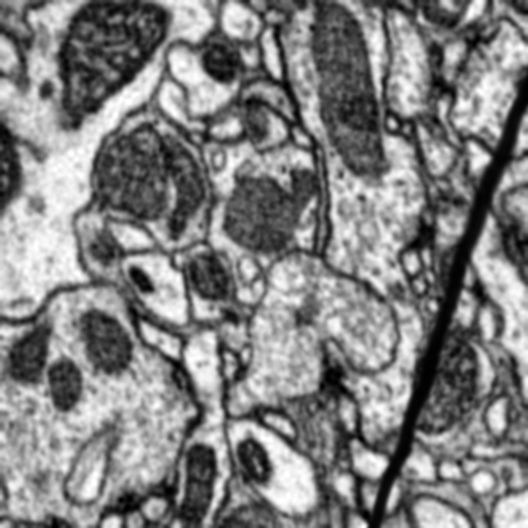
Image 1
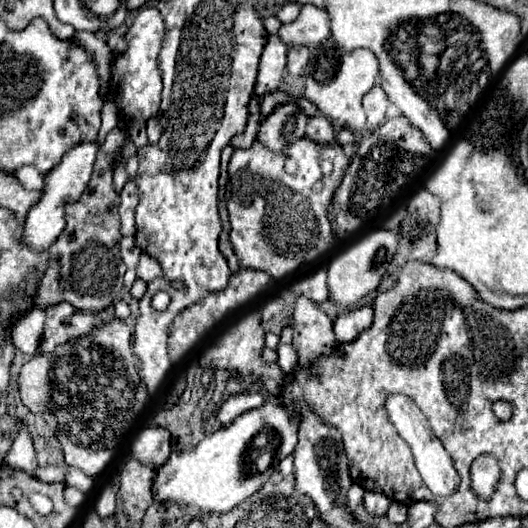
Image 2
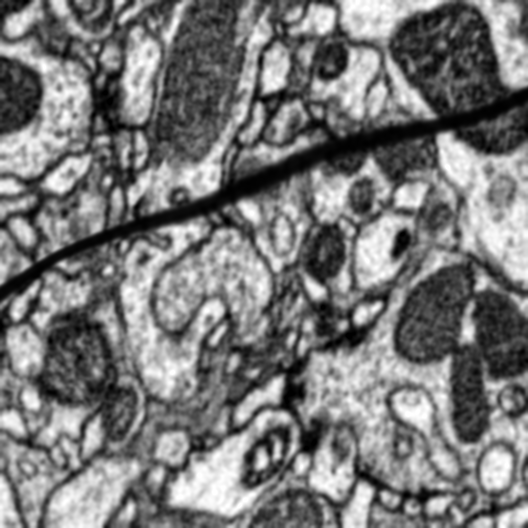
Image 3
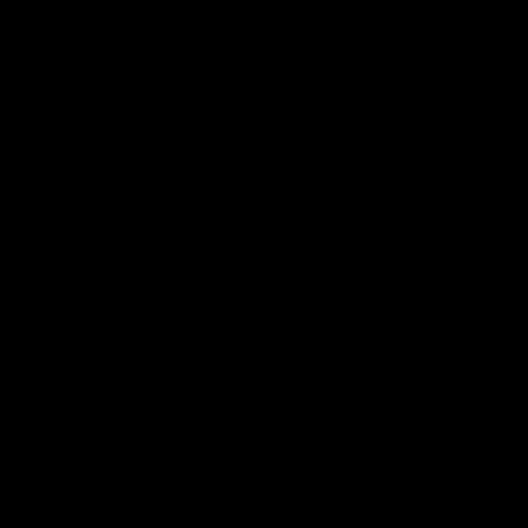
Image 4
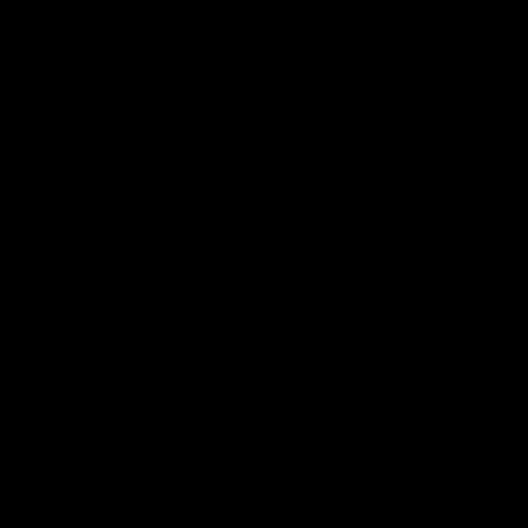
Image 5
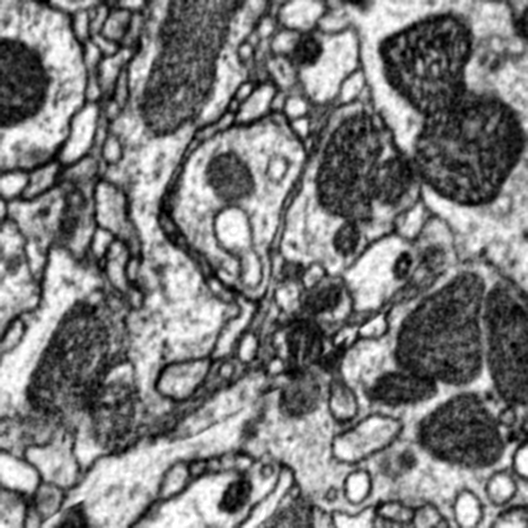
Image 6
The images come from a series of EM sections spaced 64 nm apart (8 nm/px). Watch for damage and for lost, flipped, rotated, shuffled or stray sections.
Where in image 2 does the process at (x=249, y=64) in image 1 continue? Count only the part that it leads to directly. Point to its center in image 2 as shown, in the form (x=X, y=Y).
(x=298, y=60)

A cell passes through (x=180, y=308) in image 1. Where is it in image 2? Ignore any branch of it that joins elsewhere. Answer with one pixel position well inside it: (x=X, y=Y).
(x=356, y=268)

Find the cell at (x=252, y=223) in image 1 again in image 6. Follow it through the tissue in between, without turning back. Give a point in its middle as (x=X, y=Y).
(x=231, y=169)

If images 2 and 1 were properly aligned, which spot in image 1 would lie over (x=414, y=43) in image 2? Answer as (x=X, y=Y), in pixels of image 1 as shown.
(x=128, y=34)

